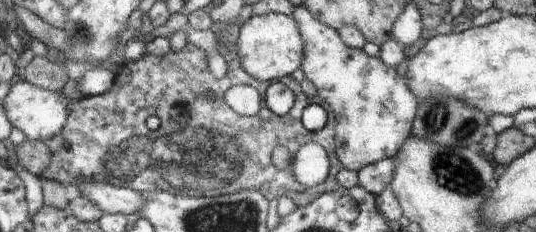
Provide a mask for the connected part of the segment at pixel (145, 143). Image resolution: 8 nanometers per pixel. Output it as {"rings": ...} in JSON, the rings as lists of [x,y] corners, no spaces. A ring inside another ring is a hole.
{"rings":[[[213,23],[211,30],[216,34],[216,37],[220,41],[220,37],[226,33],[227,35],[227,44],[219,43],[219,50],[221,56],[227,62],[227,72],[225,77],[221,79],[216,79],[211,75],[211,71],[209,71],[209,66],[207,65],[207,53],[203,49],[196,47],[194,44],[187,43],[184,46],[184,50],[182,51],[169,51],[165,56],[159,57],[157,55],[152,55],[149,53],[145,53],[141,58],[138,58],[134,61],[127,61],[124,65],[121,65],[114,74],[114,81],[111,85],[111,88],[104,92],[103,94],[98,94],[95,96],[86,96],[81,97],[79,99],[69,100],[67,103],[67,120],[63,129],[59,130],[55,136],[51,136],[50,139],[45,139],[44,143],[47,145],[47,148],[50,150],[50,153],[53,155],[53,162],[49,164],[49,168],[45,170],[45,173],[41,174],[41,176],[56,180],[57,182],[61,182],[61,184],[67,186],[69,184],[75,185],[79,182],[87,182],[87,186],[91,180],[101,181],[103,183],[111,183],[113,185],[117,185],[119,187],[125,187],[133,190],[137,190],[144,194],[152,193],[154,190],[157,192],[166,192],[174,195],[187,195],[188,197],[216,197],[219,194],[229,194],[234,193],[235,191],[243,190],[243,189],[257,189],[259,192],[263,194],[263,196],[267,197],[268,200],[272,200],[274,197],[282,197],[286,196],[291,198],[293,202],[297,205],[297,207],[307,206],[310,202],[313,202],[318,196],[321,196],[325,193],[333,192],[339,188],[339,184],[337,180],[335,180],[337,173],[341,170],[341,164],[339,164],[339,159],[337,160],[337,156],[335,156],[335,141],[334,134],[335,131],[332,127],[334,120],[331,118],[327,120],[327,124],[325,128],[318,131],[308,131],[307,130],[294,130],[290,127],[291,120],[302,117],[302,110],[309,105],[316,104],[321,105],[327,112],[327,114],[331,115],[331,110],[329,110],[329,106],[327,106],[326,102],[319,98],[316,94],[314,97],[308,97],[301,88],[299,82],[293,80],[291,75],[286,76],[285,78],[280,79],[283,84],[286,84],[294,94],[294,105],[287,116],[278,117],[276,114],[273,114],[268,107],[266,106],[265,94],[267,87],[270,85],[270,82],[263,82],[254,79],[252,76],[249,76],[243,70],[243,67],[240,65],[240,60],[237,52],[236,38],[239,36],[240,25],[235,23]],[[233,85],[249,85],[255,87],[255,90],[258,90],[258,93],[261,97],[261,108],[255,117],[245,117],[240,114],[237,114],[233,109],[230,108],[229,105],[224,104],[220,101],[223,98],[224,92],[231,88]],[[212,91],[215,93],[215,100],[208,99],[208,92]],[[307,143],[317,143],[319,146],[322,146],[325,149],[325,152],[328,154],[329,162],[331,162],[331,172],[329,172],[328,177],[321,183],[311,188],[307,188],[305,185],[302,185],[299,181],[295,180],[294,174],[291,172],[290,166],[286,169],[280,170],[277,167],[274,167],[273,163],[271,163],[271,153],[275,146],[286,146],[290,152],[291,162],[293,162],[293,158],[295,157],[296,152],[300,146],[306,145]]]}

